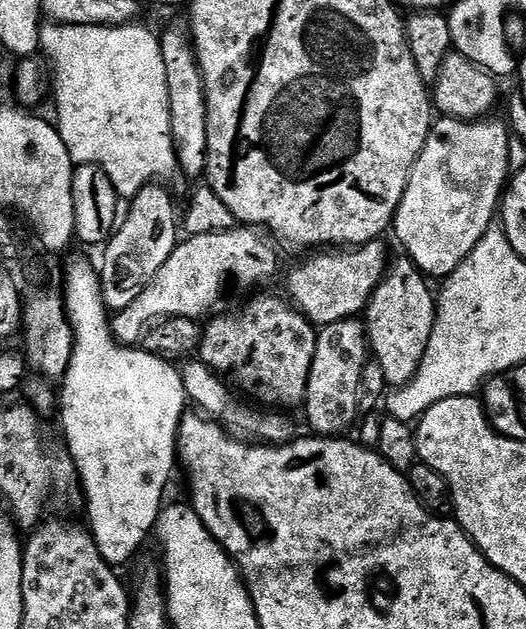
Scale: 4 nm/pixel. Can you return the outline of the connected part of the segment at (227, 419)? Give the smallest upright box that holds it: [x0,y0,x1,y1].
[183,358,293,444]

